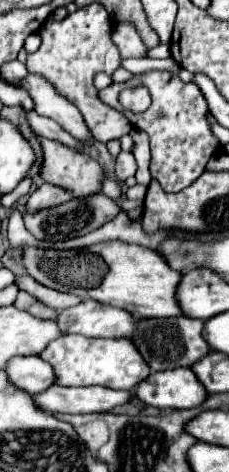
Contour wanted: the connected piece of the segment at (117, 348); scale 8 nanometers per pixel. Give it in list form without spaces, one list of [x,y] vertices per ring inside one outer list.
[[[63,335],[47,345],[41,357],[53,365],[57,375],[57,385],[77,387],[77,385],[103,385],[111,389],[135,389],[151,369],[143,363],[135,343],[129,339],[91,339],[83,335]]]

